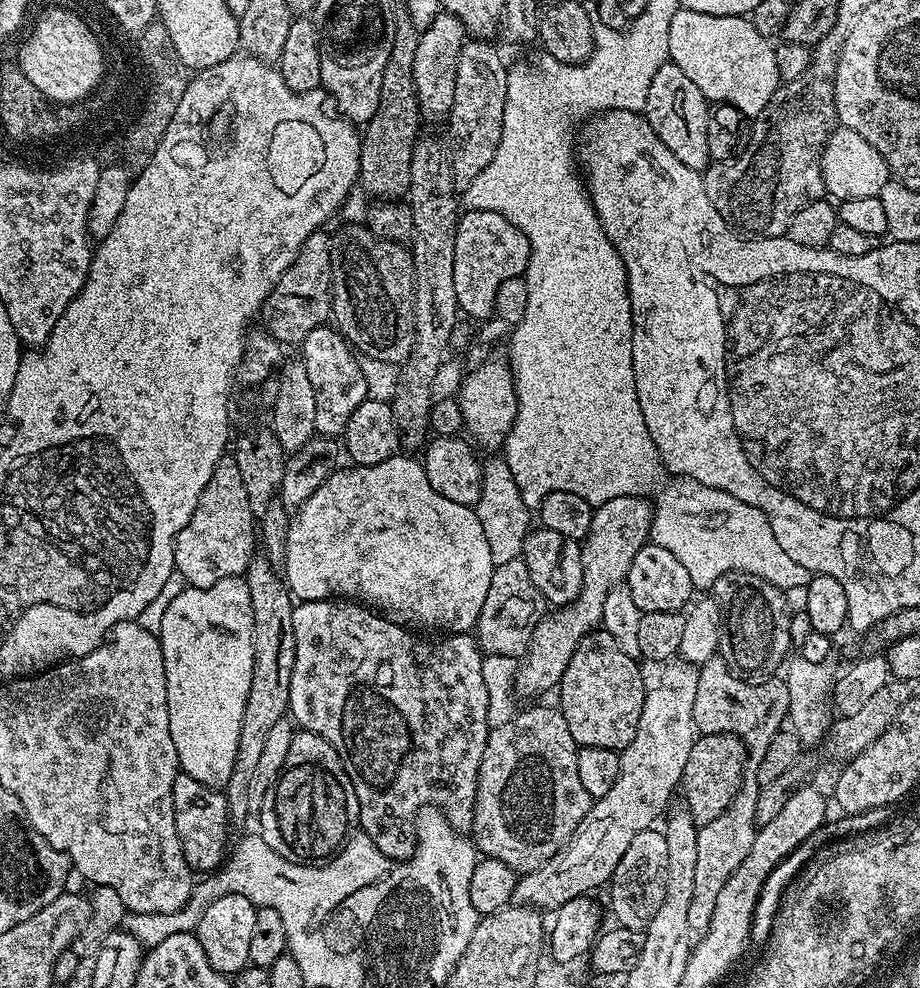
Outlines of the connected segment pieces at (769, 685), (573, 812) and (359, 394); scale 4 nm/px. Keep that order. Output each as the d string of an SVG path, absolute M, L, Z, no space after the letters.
M723 655L711 656L707 662L699 665L698 694L694 694L694 722L697 733L709 736L715 732L732 732L744 743L746 767L744 781L734 794L734 802L714 818L696 829L698 838L698 863L694 870L694 894L690 898L690 930L693 937L699 938L710 926L710 917L714 915L714 906L718 903L718 894L726 886L726 878L738 866L742 858L754 846L758 827L755 820L758 796L761 785L756 771L770 740L781 730L788 714L787 686L780 678L768 678L763 682L749 682L741 678L728 667Z
M540 704L525 712L517 711L512 720L489 731L478 774L476 808L470 836L481 857L506 862L506 866L518 874L533 872L564 849L593 803L592 796L586 794L578 778L578 745L570 734L570 726L566 726L566 718L560 713L559 707L547 708Z
M332 326L310 330L304 339L302 351L306 374L310 374L310 386L314 386L314 402L318 402L318 411L314 413L316 431L322 436L343 437L350 414L354 414L354 410L358 410L358 406L368 399L366 378L362 376L357 353L344 335Z

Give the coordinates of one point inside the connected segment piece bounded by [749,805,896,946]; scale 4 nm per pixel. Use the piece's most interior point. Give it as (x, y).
(846, 825)

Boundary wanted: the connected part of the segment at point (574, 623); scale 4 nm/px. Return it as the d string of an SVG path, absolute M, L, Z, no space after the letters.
M623 496L595 505L590 534L582 542L582 586L573 604L549 611L538 622L528 651L522 657L515 678L515 691L524 696L540 696L559 685L570 658L589 632L601 627L602 605L610 590L625 583L636 549L649 543L654 508L643 496Z

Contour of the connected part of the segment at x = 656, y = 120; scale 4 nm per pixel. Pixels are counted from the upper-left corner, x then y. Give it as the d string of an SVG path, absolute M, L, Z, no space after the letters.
M671 62L658 66L658 72L654 74L654 78L650 78L650 88L646 90L646 106L642 109L642 115L654 130L654 134L662 138L666 150L670 150L670 154L674 154L678 162L683 162L690 166L690 170L698 173L703 173L712 160L706 146L709 111L709 100L694 82L690 82L685 71Z

